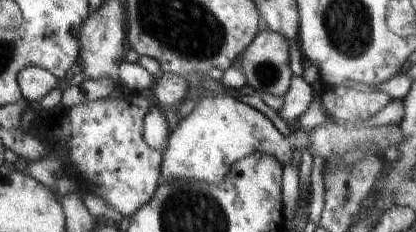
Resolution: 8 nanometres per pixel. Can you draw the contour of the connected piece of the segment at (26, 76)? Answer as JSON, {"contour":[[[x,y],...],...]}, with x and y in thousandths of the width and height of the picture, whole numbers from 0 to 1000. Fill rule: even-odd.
{"contour":[[[89,284],[53,297],[43,315],[41,358],[55,427],[67,440],[96,440],[125,384],[151,375],[120,306]]]}

